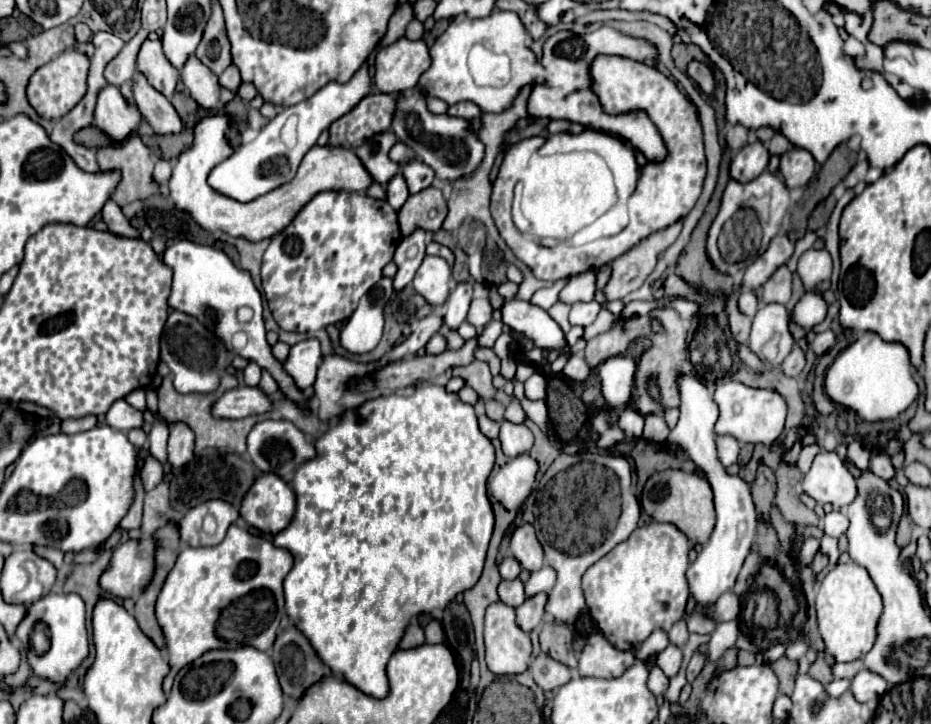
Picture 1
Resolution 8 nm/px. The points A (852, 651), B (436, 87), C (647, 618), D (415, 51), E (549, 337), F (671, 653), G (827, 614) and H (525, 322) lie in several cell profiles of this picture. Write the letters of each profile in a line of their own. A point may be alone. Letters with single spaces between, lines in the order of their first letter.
A G
B
C
D
E H
F

